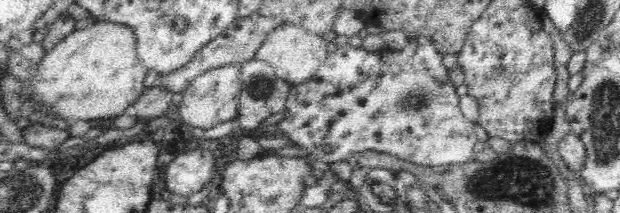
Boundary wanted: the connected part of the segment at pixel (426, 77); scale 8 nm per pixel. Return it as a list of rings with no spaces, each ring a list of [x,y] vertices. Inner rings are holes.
[[[417,36],[411,39],[411,43],[401,51],[392,51],[390,53],[380,53],[367,51],[365,48],[354,48],[351,44],[339,45],[334,52],[327,55],[325,61],[320,64],[313,79],[303,85],[290,86],[290,92],[286,97],[286,108],[288,110],[286,117],[276,125],[278,127],[277,135],[290,138],[295,147],[311,156],[313,160],[332,164],[333,162],[347,161],[357,152],[364,150],[373,150],[375,152],[386,152],[401,160],[412,162],[420,166],[439,167],[441,165],[453,165],[457,163],[466,163],[474,158],[475,142],[478,140],[473,131],[473,123],[463,116],[459,109],[459,95],[456,94],[456,87],[449,80],[452,73],[442,64],[442,55],[435,51],[434,45],[430,39],[423,39],[423,36]],[[330,145],[332,151],[323,151],[321,146]]]

